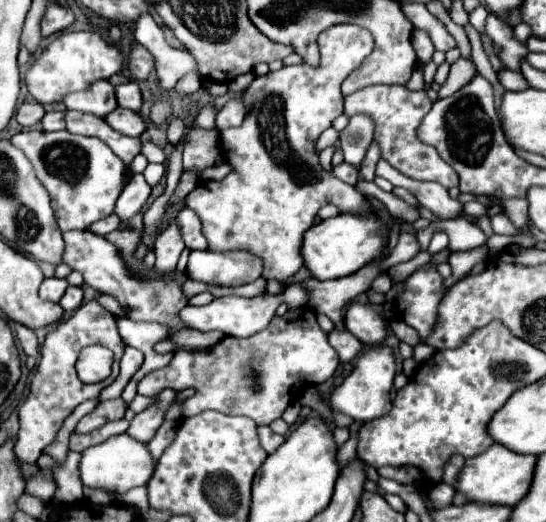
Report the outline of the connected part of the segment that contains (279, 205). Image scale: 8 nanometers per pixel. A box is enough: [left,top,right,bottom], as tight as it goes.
[187,24,373,282]

